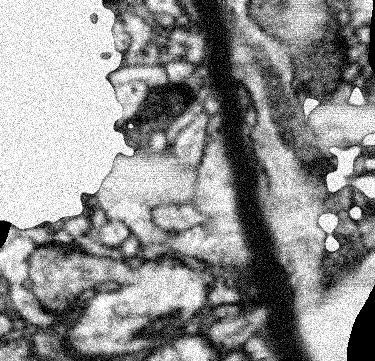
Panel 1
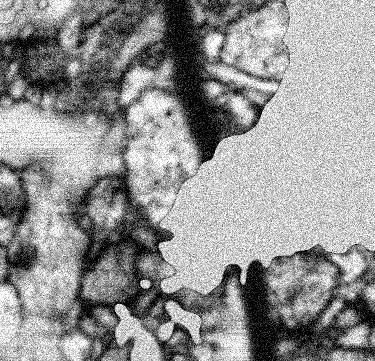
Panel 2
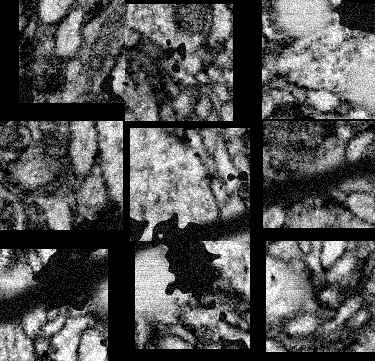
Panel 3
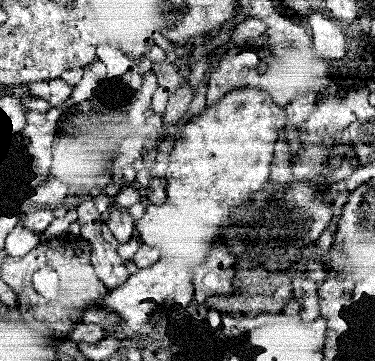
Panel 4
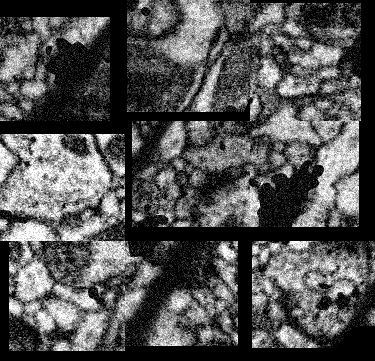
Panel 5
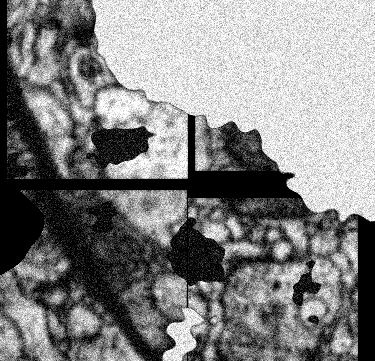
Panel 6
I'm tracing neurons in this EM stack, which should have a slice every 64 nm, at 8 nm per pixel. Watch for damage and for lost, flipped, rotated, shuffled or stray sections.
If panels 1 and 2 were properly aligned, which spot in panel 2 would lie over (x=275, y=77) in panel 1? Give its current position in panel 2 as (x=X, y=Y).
(x=96, y=61)

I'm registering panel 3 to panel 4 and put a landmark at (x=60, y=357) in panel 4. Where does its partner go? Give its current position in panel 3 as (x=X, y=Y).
(x=325, y=332)

